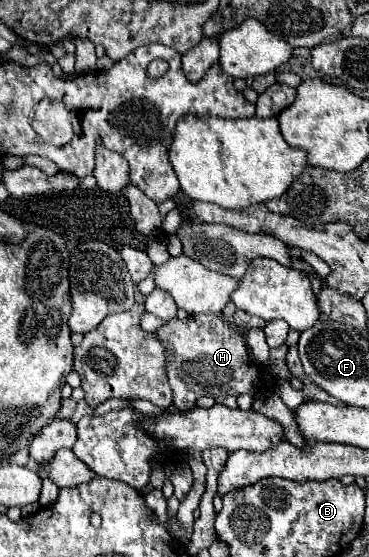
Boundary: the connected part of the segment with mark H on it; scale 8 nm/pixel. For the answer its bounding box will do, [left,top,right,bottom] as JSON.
[157,316,275,410]

